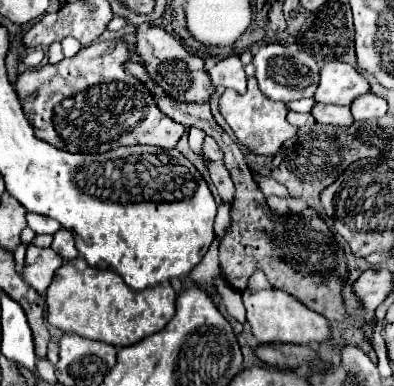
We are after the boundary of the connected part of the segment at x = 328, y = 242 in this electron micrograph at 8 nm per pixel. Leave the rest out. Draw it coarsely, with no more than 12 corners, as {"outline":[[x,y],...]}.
{"outline":[[208,104],[164,114],[224,152],[236,186],[220,268],[242,292],[254,270],[328,320],[348,318],[344,250],[318,210],[276,214]]}

